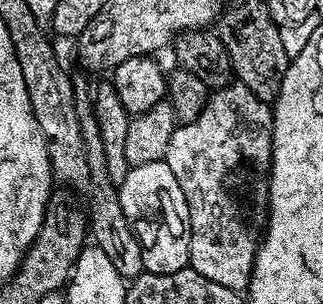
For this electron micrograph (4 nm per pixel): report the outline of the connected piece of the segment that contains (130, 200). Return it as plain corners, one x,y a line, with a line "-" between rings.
165,161
153,163
152,165
140,165
139,167
131,167
128,177
118,187
118,196
120,197
120,205
124,209
124,217
130,223
130,228
134,231
134,236
138,238
138,243
142,246
142,266
151,275
171,275
177,271
182,271
190,266
190,210
186,204
186,194
180,185
180,181
176,179
176,173
172,173
172,169

